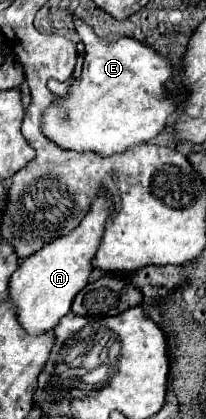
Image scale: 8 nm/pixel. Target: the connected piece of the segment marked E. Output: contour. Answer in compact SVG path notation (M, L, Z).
M80 20L76 22L76 30L86 46L82 76L80 80L72 80L70 98L62 98L58 106L46 110L42 132L66 150L92 150L100 156L112 156L156 138L178 108L174 94L168 90L168 80L174 76L172 62L152 46L130 36L106 44Z

